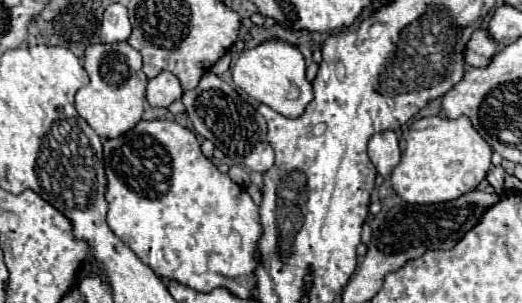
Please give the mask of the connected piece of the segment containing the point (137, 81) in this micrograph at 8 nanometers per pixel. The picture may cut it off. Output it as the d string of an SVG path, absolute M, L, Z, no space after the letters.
M126 41L114 45L90 45L84 53L84 69L90 83L76 93L76 111L80 117L86 119L102 139L116 139L136 127L144 115L144 91L148 83L148 77L142 71L140 53Z

